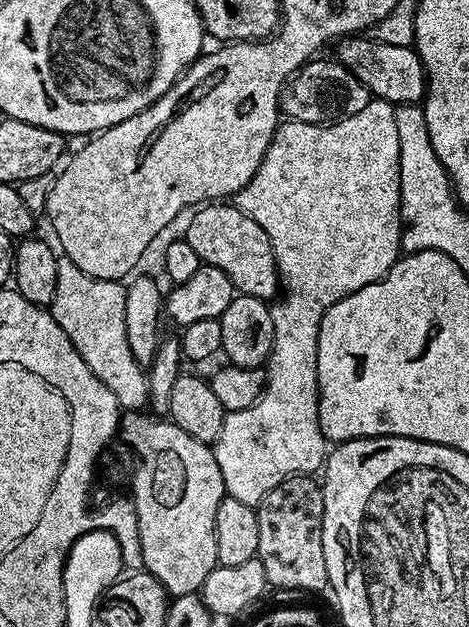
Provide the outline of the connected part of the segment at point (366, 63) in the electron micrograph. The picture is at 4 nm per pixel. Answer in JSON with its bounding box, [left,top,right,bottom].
[334,36,427,106]

